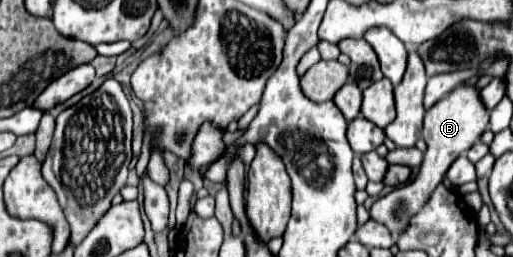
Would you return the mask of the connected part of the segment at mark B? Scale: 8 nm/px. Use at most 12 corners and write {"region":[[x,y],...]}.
{"region":[[463,82],[425,112],[425,160],[371,218],[397,238],[447,168],[489,126],[481,90]]}

